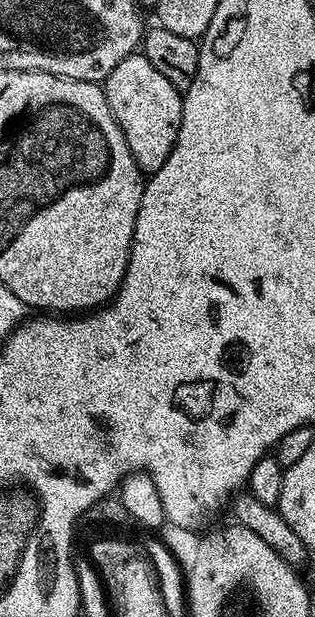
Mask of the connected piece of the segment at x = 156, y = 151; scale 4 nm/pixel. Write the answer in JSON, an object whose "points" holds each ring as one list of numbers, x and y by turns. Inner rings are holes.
{"points":[[139,51,121,59,107,80,102,82,102,87,140,173,156,173,165,164,165,159,169,159,173,143,177,143,183,114,183,93,173,87,173,83,169,83,169,79,165,79,165,75,161,75,161,71,157,71,157,67,153,67,153,63,149,63,149,59]]}

